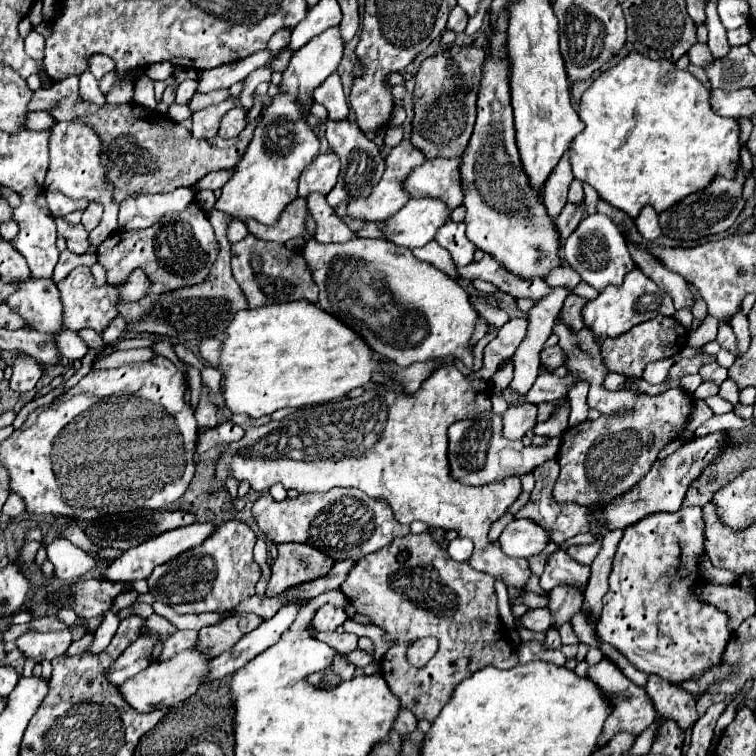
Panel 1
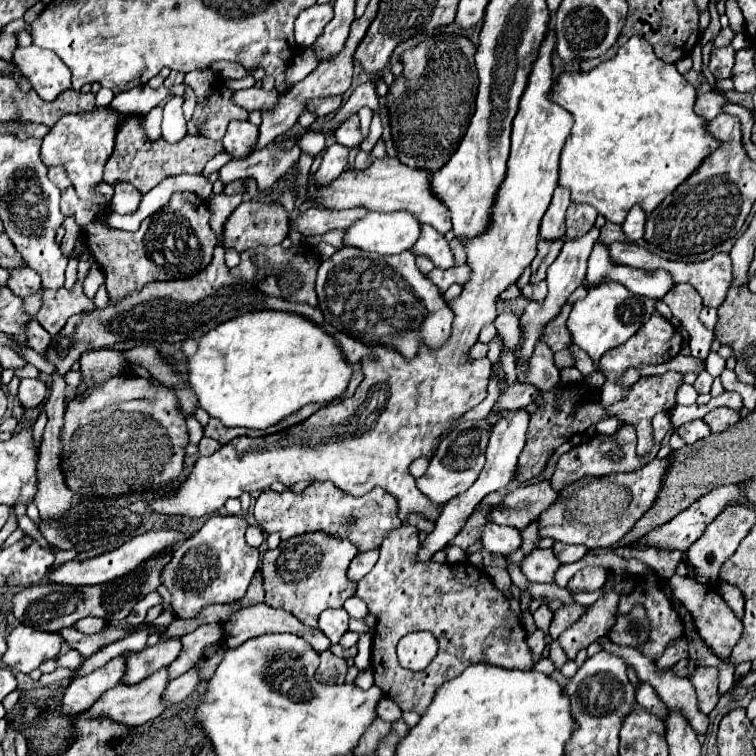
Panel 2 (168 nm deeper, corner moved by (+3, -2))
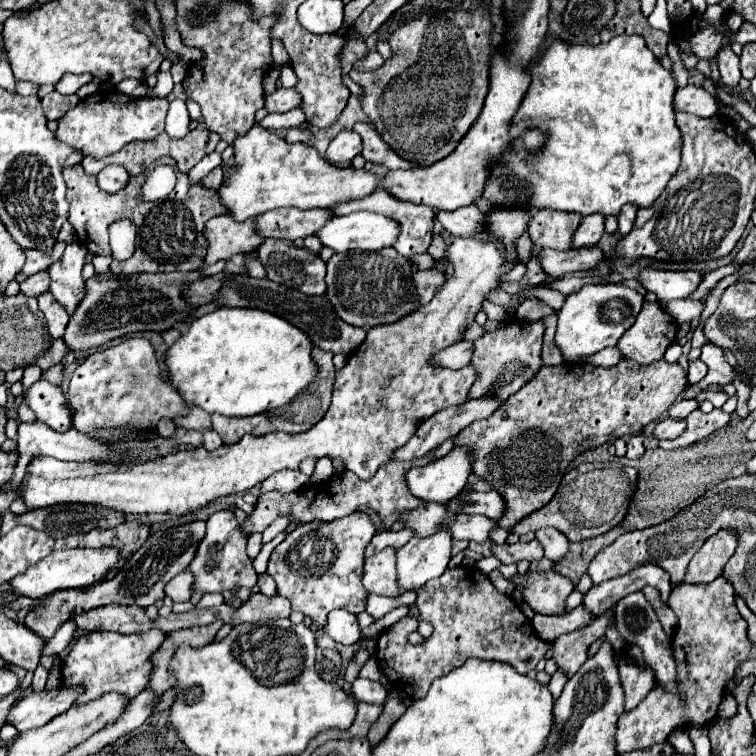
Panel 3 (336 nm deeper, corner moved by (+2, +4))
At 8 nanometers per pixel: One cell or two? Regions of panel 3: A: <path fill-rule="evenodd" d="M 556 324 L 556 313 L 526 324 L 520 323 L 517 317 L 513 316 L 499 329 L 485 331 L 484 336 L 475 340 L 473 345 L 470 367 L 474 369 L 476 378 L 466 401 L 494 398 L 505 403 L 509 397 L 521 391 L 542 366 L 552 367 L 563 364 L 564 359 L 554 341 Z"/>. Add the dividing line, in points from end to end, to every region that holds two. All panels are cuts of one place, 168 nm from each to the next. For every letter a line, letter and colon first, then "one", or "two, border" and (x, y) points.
A: two, border (542, 320), (545, 326), (540, 352), (542, 365)

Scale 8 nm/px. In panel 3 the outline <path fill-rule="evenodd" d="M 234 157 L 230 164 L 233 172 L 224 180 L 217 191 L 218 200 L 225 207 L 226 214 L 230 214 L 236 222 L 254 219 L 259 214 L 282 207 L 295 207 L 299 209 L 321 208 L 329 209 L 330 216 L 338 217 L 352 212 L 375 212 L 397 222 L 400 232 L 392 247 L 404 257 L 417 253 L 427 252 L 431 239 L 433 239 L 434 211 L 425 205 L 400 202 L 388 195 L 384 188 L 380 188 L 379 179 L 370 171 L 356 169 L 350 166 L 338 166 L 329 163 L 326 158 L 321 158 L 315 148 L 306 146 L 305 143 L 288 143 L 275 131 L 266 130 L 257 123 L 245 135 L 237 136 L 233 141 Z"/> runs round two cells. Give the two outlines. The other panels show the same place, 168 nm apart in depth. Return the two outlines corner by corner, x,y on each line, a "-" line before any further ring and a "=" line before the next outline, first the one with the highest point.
257,123
245,135
237,136
232,146
235,150
234,157
230,162
233,172
216,191
218,200
226,209
226,214
230,214
236,222
254,219
259,214
282,207
329,209
333,204
368,196
379,187
378,177
370,171
358,170
349,164
346,166
332,165
326,158
321,158
315,148
306,146
305,143
288,143
281,136
275,134
275,131
266,130
258,126
=
380,186
376,188
376,191
369,193
368,196
362,196
361,199
353,198
329,207
329,213
332,217
345,216
358,211
375,212
378,215
396,221
398,227
400,227
400,232
392,247
404,257
427,252
434,235
432,231
435,212
430,207
400,202
394,199
393,196
388,195
384,188
380,188

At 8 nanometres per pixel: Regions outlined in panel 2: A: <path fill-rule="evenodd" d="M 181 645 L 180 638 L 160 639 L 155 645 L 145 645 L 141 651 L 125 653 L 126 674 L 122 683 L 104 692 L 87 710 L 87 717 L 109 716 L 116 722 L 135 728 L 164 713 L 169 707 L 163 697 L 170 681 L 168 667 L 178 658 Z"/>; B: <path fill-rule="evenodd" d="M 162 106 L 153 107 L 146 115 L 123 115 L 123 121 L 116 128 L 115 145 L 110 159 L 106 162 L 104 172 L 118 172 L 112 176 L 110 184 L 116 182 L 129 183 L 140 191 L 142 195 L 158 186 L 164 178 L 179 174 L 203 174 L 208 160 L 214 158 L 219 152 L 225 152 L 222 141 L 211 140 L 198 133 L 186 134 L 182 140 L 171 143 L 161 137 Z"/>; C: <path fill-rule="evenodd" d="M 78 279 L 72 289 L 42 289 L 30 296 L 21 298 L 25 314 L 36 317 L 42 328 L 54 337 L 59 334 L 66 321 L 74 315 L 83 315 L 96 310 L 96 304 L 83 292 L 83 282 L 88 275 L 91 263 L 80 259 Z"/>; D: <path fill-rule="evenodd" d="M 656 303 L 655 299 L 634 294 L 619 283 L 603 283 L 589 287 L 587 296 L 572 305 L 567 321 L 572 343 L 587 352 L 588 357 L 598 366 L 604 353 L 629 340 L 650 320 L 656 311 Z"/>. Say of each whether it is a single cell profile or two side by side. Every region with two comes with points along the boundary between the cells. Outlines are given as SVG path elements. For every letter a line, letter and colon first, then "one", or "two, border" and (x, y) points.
A: two, border (167, 667), (164, 666), (156, 669), (136, 683), (122, 683)
B: two, border (142, 116), (142, 125), (145, 133), (152, 139), (160, 137)
C: two, border (45, 289), (42, 294), (42, 304), (36, 316)
D: one

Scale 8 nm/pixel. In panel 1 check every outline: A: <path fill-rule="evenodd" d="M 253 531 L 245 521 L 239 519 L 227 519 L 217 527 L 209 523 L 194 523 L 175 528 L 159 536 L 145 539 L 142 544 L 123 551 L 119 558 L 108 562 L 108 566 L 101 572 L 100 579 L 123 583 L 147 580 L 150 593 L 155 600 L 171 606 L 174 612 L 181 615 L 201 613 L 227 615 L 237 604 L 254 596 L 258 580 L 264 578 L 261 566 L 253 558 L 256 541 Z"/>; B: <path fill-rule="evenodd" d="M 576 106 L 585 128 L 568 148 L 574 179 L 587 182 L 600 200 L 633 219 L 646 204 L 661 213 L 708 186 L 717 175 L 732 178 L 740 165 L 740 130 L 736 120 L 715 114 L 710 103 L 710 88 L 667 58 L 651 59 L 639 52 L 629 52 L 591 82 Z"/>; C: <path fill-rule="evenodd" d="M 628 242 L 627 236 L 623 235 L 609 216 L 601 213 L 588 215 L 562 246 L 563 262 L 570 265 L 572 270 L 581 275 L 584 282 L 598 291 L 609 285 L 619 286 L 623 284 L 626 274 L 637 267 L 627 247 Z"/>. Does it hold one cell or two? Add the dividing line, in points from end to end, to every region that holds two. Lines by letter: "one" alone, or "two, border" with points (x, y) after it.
A: two, border (214, 527), (212, 532), (201, 543), (160, 563), (146, 579)
B: one
C: one

